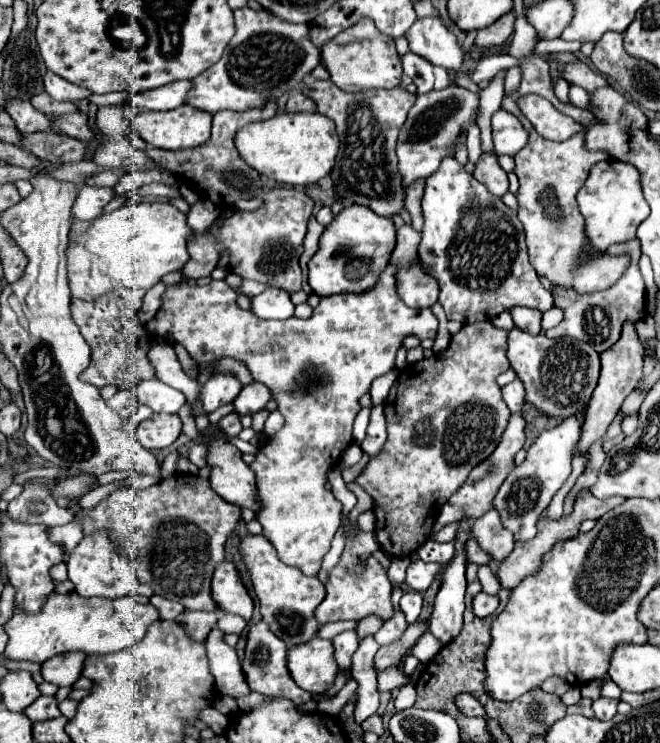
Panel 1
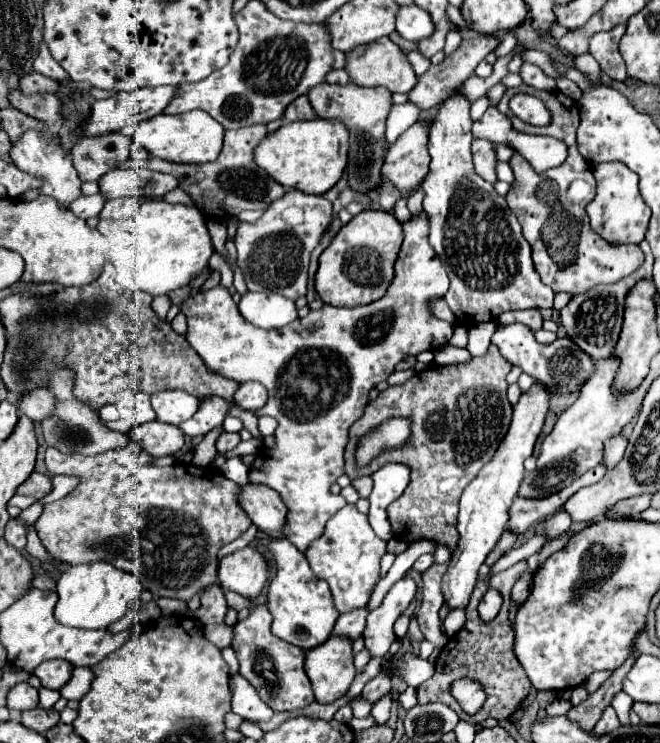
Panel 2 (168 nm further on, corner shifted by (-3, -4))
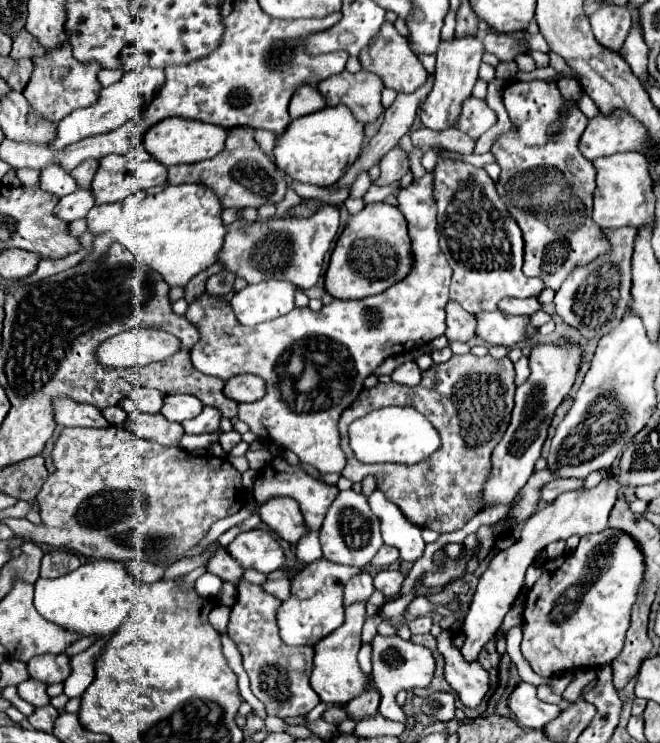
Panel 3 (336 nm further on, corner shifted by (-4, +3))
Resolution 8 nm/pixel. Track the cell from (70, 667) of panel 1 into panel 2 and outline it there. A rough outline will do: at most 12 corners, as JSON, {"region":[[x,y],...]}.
{"region":[[43,661],[35,669],[41,685],[61,689],[73,673],[67,661]]}

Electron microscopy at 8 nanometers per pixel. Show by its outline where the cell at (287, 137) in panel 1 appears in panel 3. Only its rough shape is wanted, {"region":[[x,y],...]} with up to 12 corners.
{"region":[[344,106],[292,120],[276,166],[330,186],[362,150],[364,124]]}

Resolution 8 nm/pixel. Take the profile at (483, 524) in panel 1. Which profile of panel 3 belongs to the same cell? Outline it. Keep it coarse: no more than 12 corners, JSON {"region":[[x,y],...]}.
{"region":[[552,480],[542,488],[542,500],[552,502],[562,492],[578,490],[582,480]]}

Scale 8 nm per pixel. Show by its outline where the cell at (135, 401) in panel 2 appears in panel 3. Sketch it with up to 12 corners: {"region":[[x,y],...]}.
{"region":[[132,388],[128,396],[138,410],[160,412],[164,394],[152,388]]}

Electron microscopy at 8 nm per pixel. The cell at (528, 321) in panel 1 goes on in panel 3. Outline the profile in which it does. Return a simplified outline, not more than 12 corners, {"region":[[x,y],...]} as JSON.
{"region":[[536,296],[506,298],[498,308],[512,314],[534,314],[540,310]]}

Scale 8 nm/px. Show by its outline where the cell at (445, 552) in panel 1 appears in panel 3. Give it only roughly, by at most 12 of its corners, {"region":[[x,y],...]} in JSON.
{"region":[[380,490],[370,508],[380,520],[384,544],[416,562],[424,552],[420,526]]}

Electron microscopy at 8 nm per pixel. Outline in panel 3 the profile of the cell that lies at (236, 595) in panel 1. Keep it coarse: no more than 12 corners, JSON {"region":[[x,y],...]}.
{"region":[[264,528],[240,532],[228,552],[264,574],[284,566]]}

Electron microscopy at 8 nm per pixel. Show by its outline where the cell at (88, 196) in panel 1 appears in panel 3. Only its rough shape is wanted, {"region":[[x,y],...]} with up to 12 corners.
{"region":[[90,190],[60,198],[54,212],[60,220],[86,218],[94,206]]}

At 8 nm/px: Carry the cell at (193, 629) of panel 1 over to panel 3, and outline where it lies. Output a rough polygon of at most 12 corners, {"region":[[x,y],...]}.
{"region":[[216,550],[208,570],[222,580],[238,580],[242,566],[228,550]]}

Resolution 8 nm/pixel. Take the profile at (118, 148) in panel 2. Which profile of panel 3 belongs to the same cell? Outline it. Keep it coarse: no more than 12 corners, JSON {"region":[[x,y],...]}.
{"region":[[84,160],[70,174],[80,188],[90,188],[98,160]]}

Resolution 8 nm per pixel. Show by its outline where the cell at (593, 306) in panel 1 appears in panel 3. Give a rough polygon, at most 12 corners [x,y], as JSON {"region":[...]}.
{"region":[[602,228],[612,248],[576,266],[558,316],[602,338],[632,300],[636,230]]}

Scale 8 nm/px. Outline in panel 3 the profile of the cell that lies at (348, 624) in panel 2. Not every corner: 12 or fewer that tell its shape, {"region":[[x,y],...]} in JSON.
{"region":[[368,570],[352,576],[344,588],[344,604],[368,600],[374,580]]}

